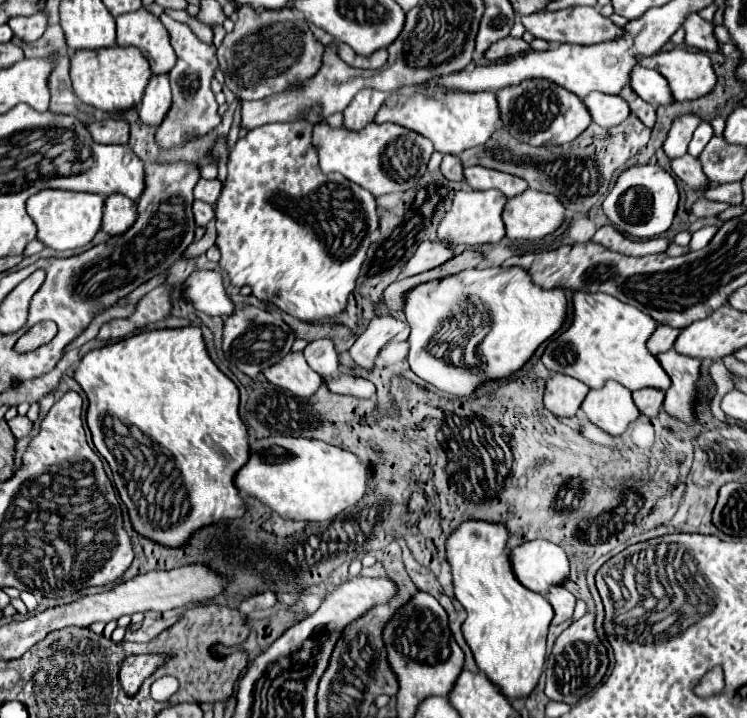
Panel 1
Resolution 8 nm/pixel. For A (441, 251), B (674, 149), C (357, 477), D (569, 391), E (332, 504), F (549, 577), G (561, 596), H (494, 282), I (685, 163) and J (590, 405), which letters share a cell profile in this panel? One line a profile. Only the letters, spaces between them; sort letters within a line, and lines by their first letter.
A
B
C E
D
F
G
H
I
J

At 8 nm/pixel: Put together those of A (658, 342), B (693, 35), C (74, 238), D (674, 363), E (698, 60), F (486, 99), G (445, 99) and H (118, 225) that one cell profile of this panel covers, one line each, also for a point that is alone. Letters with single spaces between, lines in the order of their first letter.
A
B
C
D
E
F G
H

